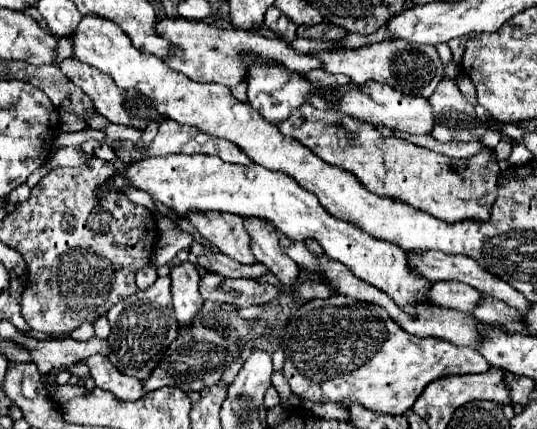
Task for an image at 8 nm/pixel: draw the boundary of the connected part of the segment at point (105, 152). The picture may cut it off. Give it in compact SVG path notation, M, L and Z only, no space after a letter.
M107 144L98 145L94 149L94 154L105 161L112 163L114 167L116 167L118 173L124 173L124 171L126 171L126 165L120 165L120 160L116 157L112 148Z

